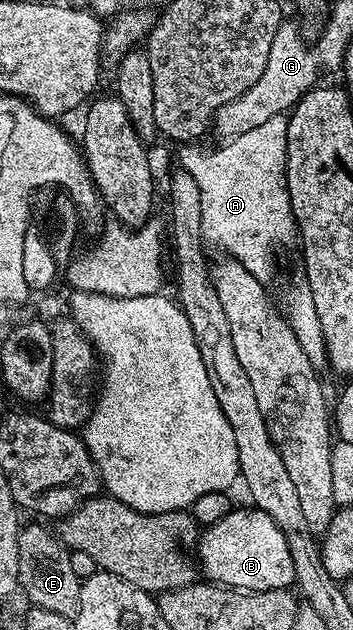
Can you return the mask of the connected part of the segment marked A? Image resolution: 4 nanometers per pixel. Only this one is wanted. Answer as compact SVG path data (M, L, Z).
M285 114L271 117L264 125L252 129L252 133L229 140L223 151L196 156L194 164L188 167L196 185L200 185L203 240L240 261L248 273L256 273L261 283L267 277L266 261L280 261L278 250L296 227L286 188L286 120Z

